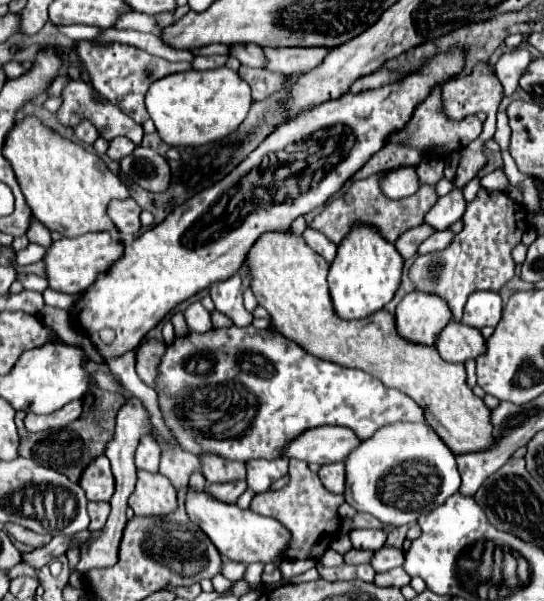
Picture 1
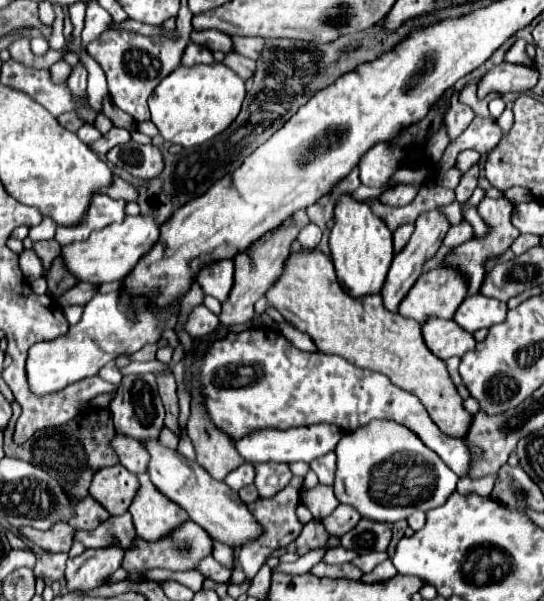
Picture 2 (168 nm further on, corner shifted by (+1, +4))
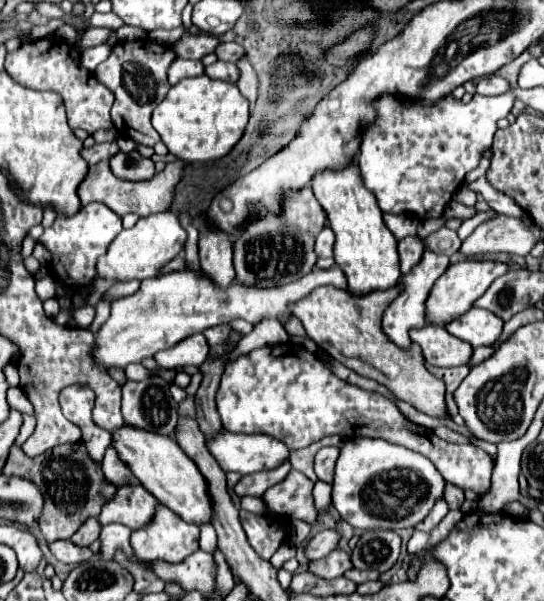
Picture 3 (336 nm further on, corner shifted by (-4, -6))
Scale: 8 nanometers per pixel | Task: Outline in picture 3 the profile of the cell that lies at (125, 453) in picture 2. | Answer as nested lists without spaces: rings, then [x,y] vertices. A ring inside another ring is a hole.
[[[110,445],[106,449],[106,455],[104,455],[104,461],[102,461],[102,471],[106,475],[106,481],[116,485],[116,487],[122,487],[122,485],[138,485],[140,481],[130,473],[130,469],[118,459],[114,447]]]

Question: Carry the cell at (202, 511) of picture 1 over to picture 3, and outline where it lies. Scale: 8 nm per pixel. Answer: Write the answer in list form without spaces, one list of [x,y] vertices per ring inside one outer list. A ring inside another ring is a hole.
[[[122,425],[118,427],[118,431],[112,431],[112,445],[118,457],[122,457],[128,469],[140,479],[142,487],[146,487],[162,505],[194,525],[202,525],[212,519],[212,499],[208,495],[208,483],[194,461],[180,449],[174,439],[166,435],[154,435],[154,431],[142,431],[138,427]]]

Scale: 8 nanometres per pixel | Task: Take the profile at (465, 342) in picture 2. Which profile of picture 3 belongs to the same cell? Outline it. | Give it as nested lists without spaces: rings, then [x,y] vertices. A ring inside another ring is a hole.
[[[428,323],[420,329],[410,329],[410,339],[420,345],[424,359],[436,367],[466,365],[472,357],[472,347],[450,335],[442,325]]]

